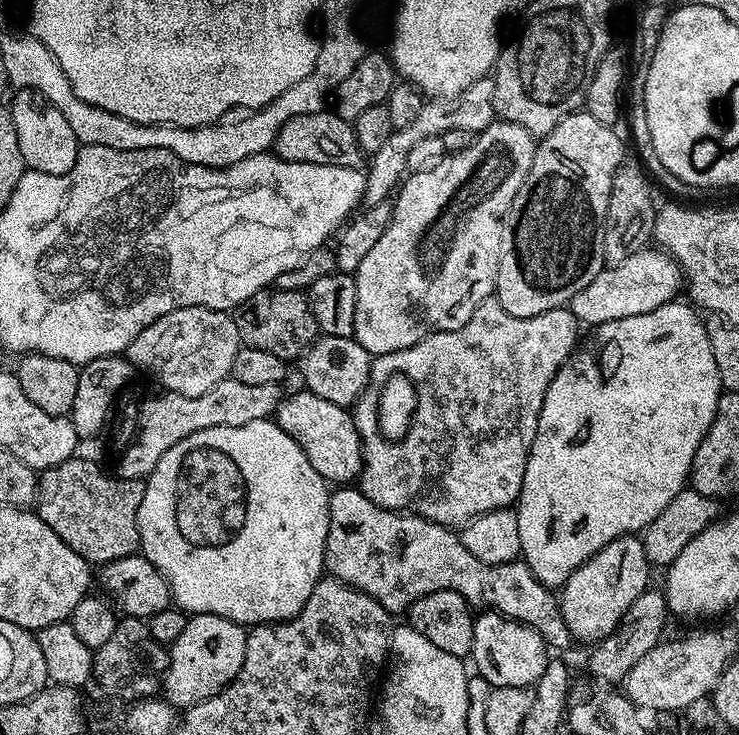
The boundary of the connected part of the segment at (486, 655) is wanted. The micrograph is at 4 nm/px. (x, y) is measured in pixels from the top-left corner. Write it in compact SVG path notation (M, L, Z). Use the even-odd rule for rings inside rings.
M484 610L474 619L474 646L471 663L476 663L475 671L486 678L489 686L533 687L546 670L550 652L544 639L530 626L503 616L501 612Z

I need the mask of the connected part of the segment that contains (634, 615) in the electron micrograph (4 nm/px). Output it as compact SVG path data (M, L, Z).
M652 586L642 594L638 594L638 598L630 602L630 610L626 610L620 627L593 647L596 649L588 660L588 668L592 671L589 673L604 682L623 681L624 675L634 667L635 663L646 658L646 654L650 654L650 650L654 650L654 646L661 643L665 635L664 623L667 620L670 620L668 603L665 602L663 591L659 587Z

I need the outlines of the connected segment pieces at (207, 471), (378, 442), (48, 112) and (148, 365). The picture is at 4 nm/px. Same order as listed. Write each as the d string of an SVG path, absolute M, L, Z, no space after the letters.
M275 419L246 422L246 426L214 426L210 430L198 430L198 434L190 434L190 438L182 438L178 446L170 446L162 458L158 458L158 466L146 478L142 506L138 506L138 534L140 535L139 551L162 573L172 591L175 607L188 614L218 614L222 618L230 618L245 626L257 624L278 624L281 620L293 620L306 606L306 598L314 590L316 583L325 575L324 547L328 533L328 497L329 485L310 466L306 454L276 425Z
M489 298L480 303L478 310L474 310L474 314L470 314L470 322L466 322L466 326L449 332L432 332L422 342L418 342L406 350L394 350L390 354L379 356L380 364L393 364L396 367L393 369L399 375L410 378L410 382L416 391L416 409L414 410L412 424L408 427L408 432L401 440L393 442L385 437L379 427L373 426L374 408L373 405L371 408L367 404L367 399L361 398L352 405L350 409L352 421L358 430L360 440L364 444L364 469L360 471L358 477L360 491L366 498L370 498L370 502L374 502L383 508L389 508L392 512L407 513L409 510L418 510L419 515L423 516L425 520L433 520L435 524L441 524L453 530L463 528L473 518L486 514L490 510L512 508L520 499L522 482L526 474L526 462L538 430L538 414L542 414L542 402L546 398L546 390L550 386L554 374L568 361L568 357L578 347L576 328L578 329L576 315L567 307L555 308L534 318L514 318L514 314L506 314L506 310L502 310L502 306L496 299Z
M19 89L11 101L12 121L18 134L18 148L29 171L46 174L68 173L77 160L80 143L62 112L36 89Z
M186 306L162 314L126 350L133 369L149 372L161 389L197 396L206 394L218 382L229 379L234 366L234 354L242 347L235 315L202 306Z

